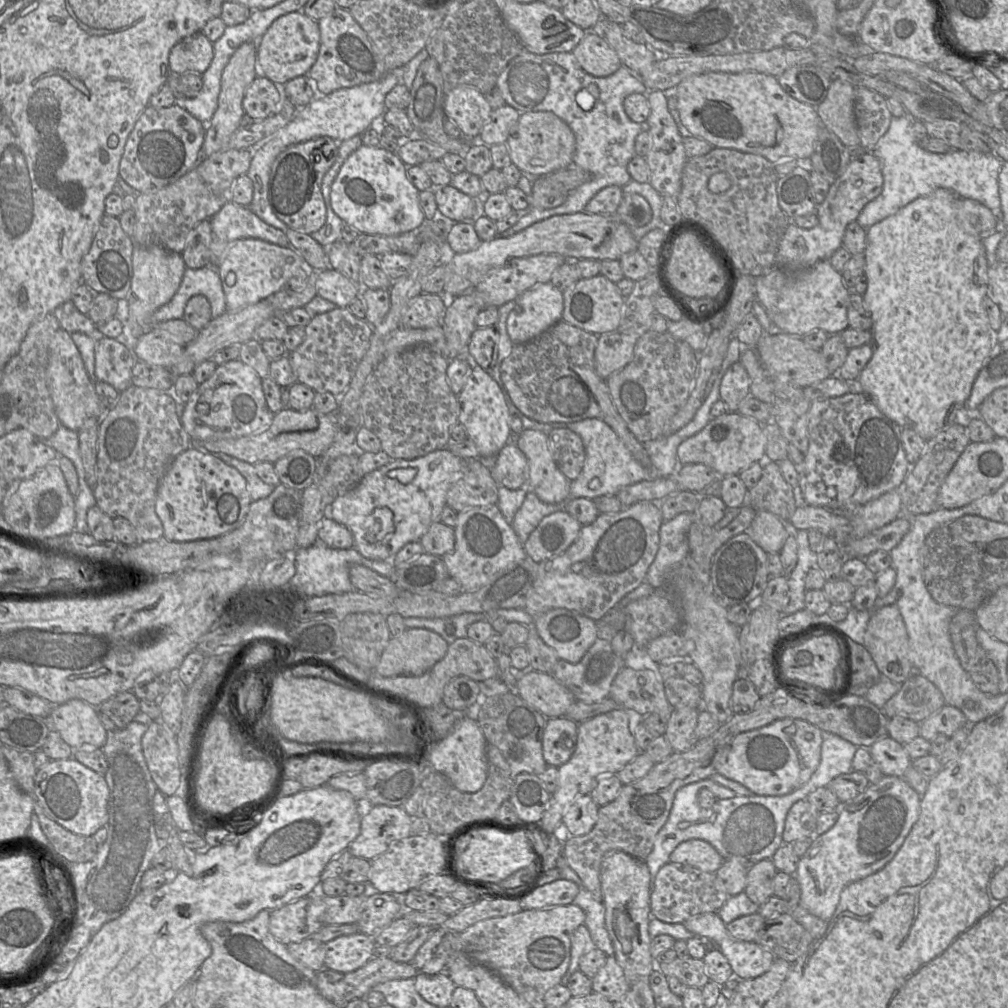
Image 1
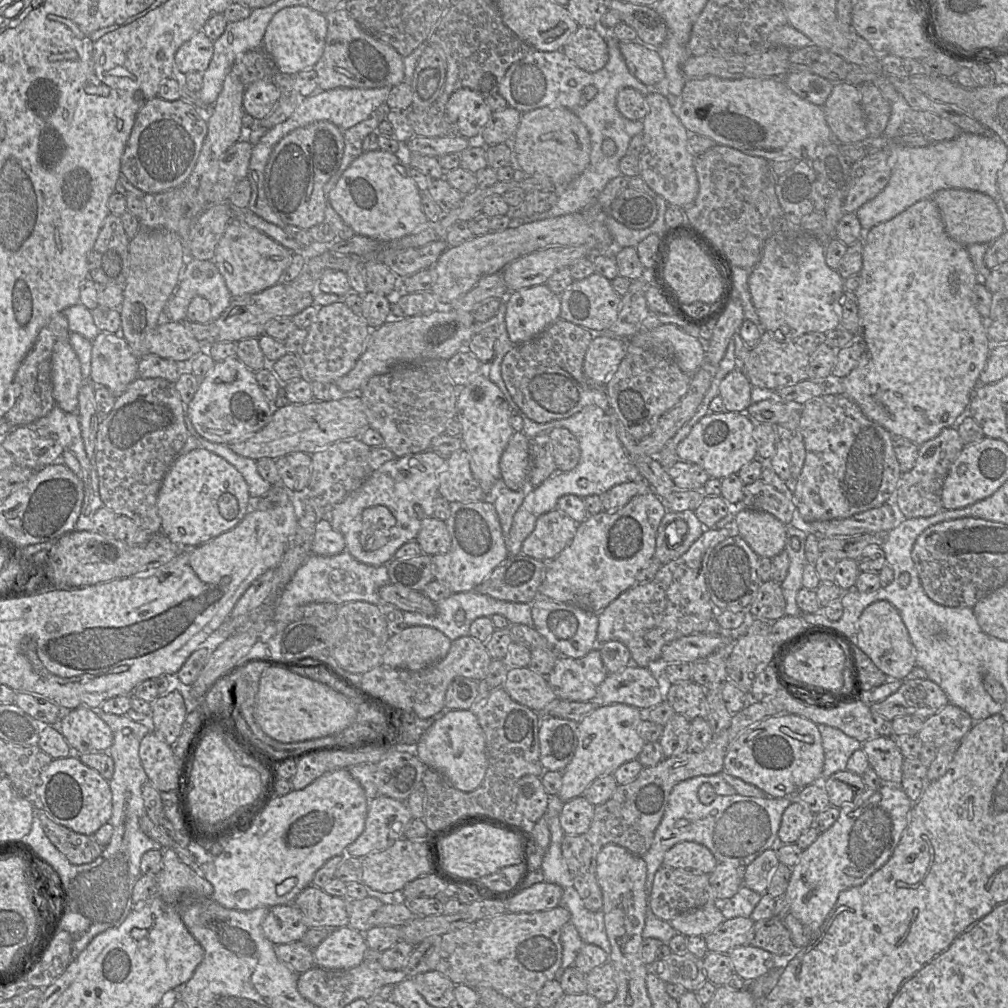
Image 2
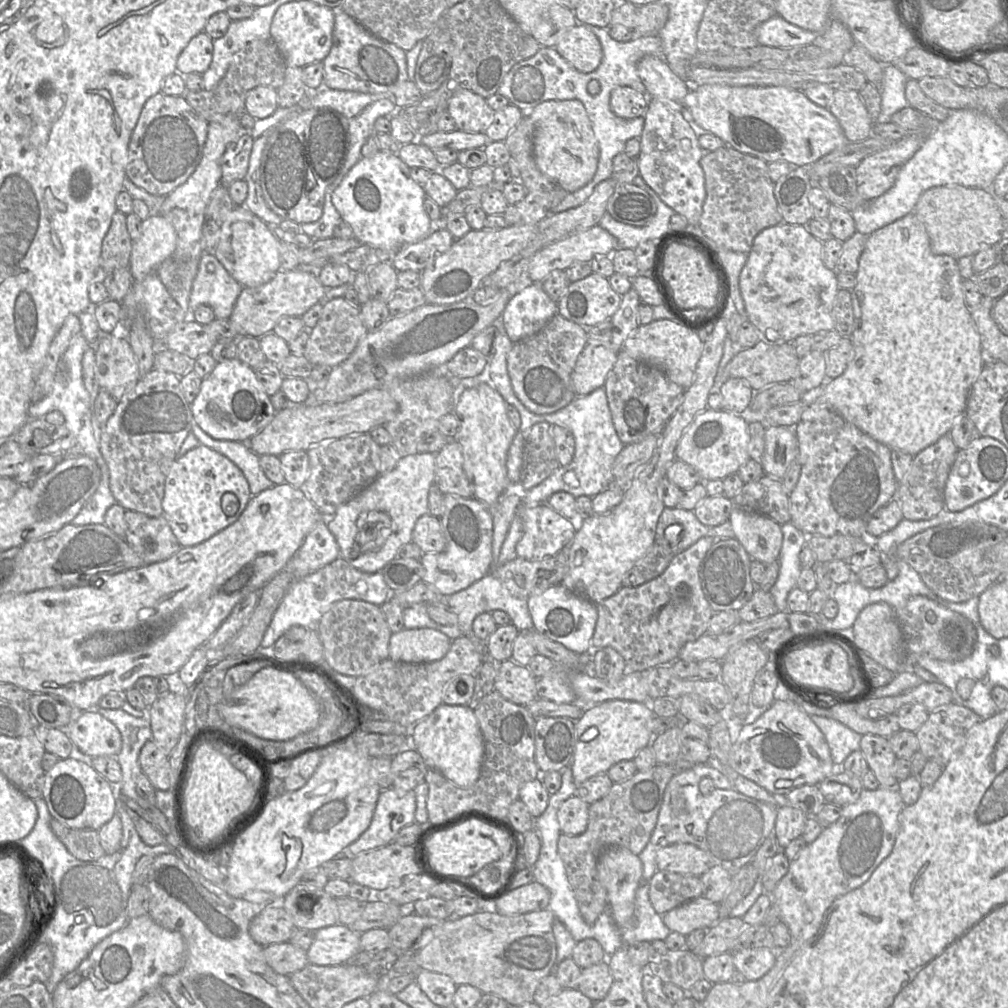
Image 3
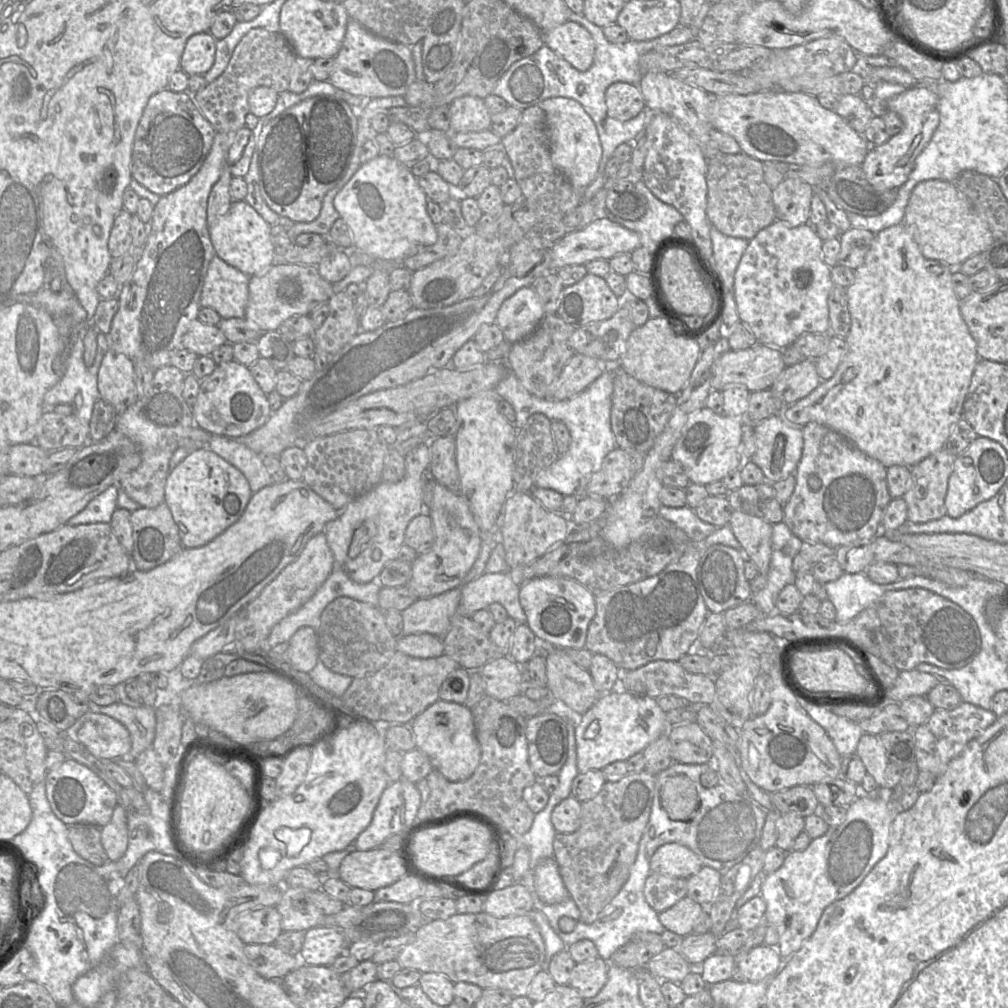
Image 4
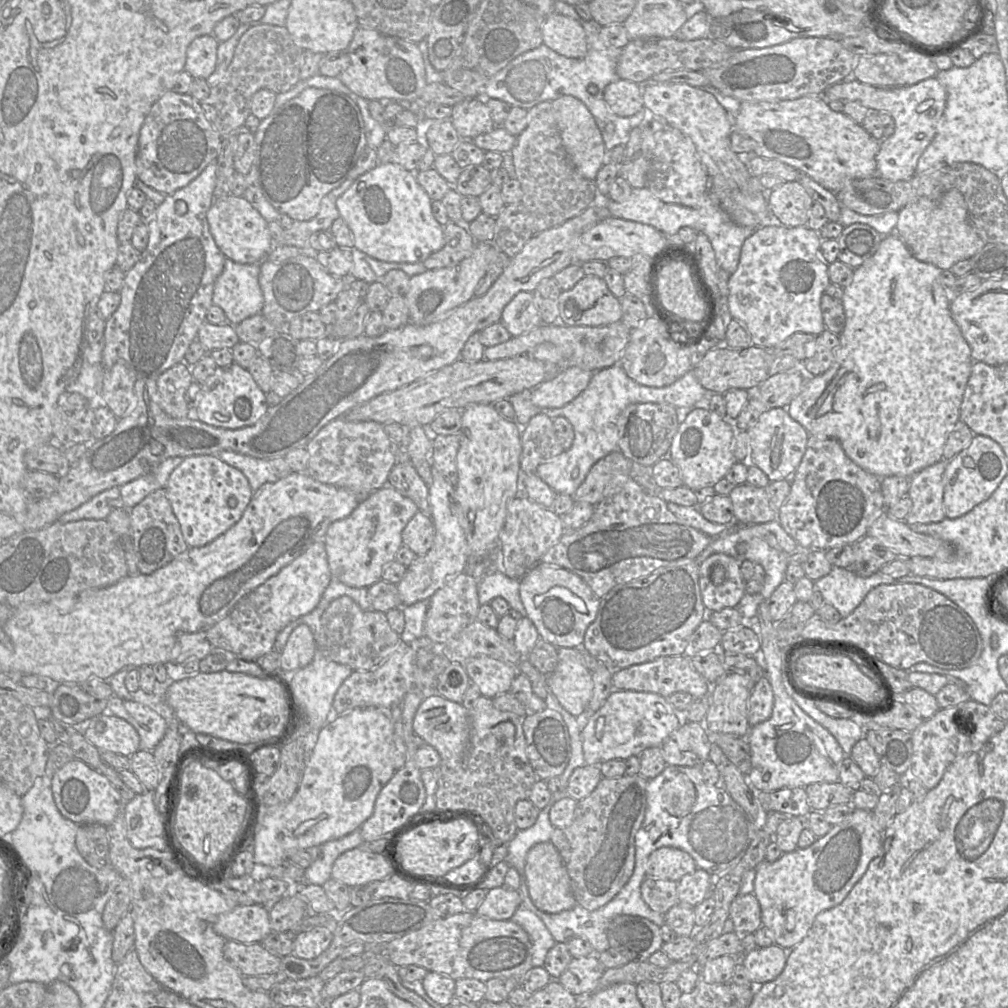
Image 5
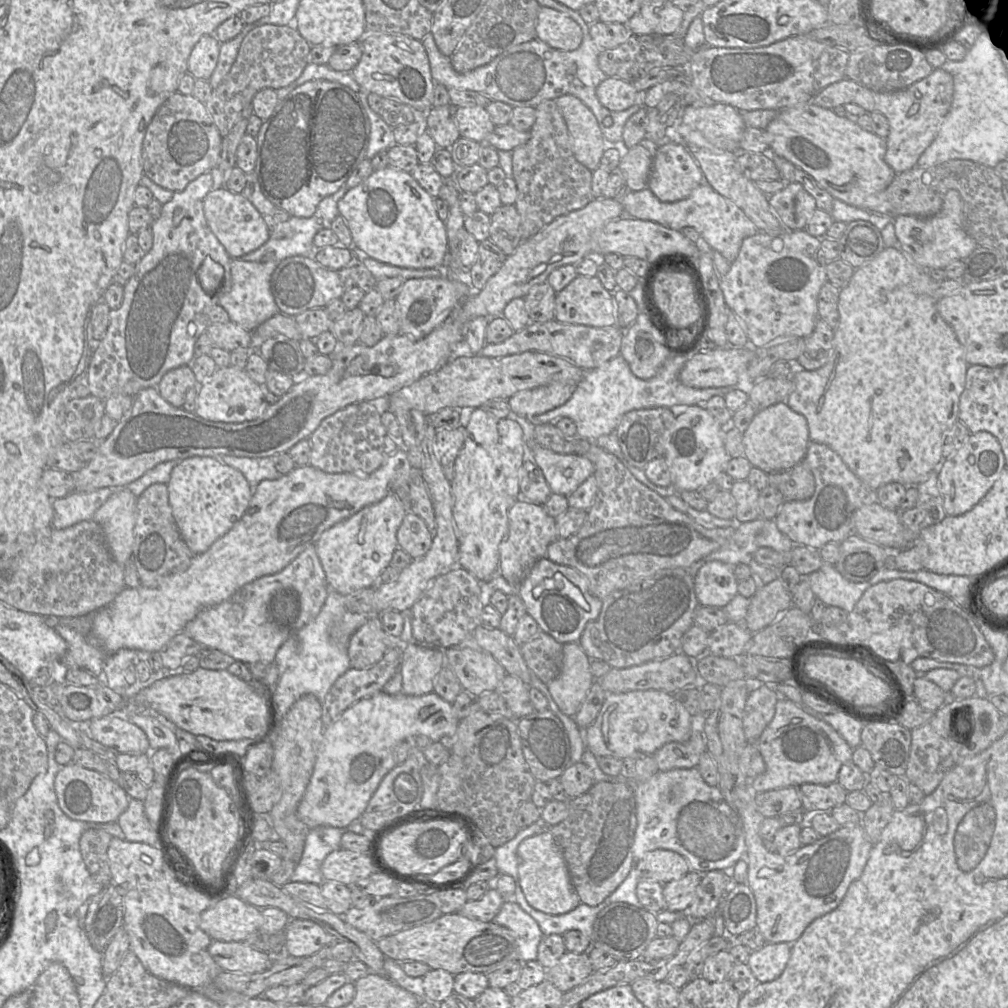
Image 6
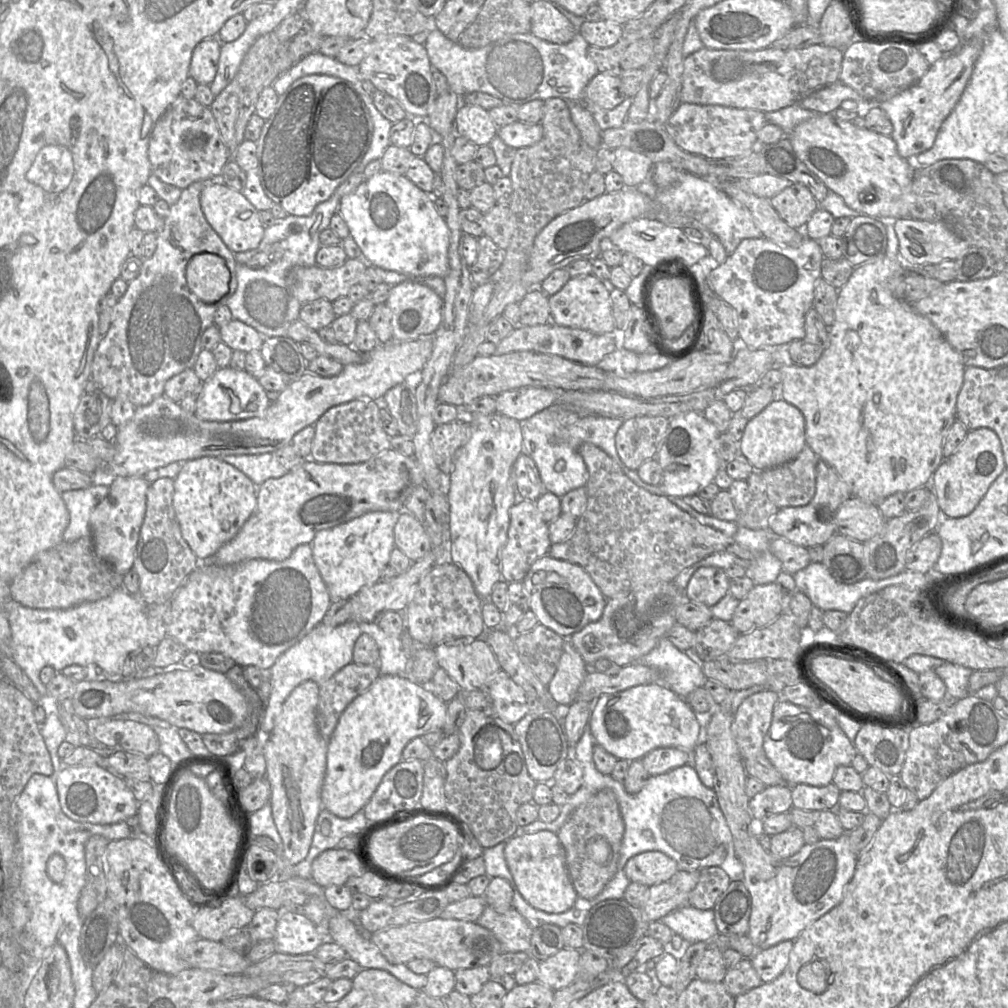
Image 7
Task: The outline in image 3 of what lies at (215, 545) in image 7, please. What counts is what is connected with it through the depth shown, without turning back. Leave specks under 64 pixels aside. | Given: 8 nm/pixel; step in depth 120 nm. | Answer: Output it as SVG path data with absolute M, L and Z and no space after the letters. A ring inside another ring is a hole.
M199 444L172 463L165 479L163 516L180 546L192 547L235 523L251 497L243 472L226 456Z

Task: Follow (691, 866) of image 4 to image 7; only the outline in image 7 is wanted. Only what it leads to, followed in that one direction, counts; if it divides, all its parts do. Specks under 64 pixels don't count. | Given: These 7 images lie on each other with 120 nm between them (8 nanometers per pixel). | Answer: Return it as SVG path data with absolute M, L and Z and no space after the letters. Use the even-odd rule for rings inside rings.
M646 851L631 857L624 866L630 882L651 887L668 882L678 871L675 860L660 851Z

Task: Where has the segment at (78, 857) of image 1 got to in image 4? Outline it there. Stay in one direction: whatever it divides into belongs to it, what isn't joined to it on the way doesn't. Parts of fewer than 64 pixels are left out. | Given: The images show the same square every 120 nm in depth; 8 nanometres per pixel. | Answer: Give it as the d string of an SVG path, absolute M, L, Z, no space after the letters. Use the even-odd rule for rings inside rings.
M72 824L68 826L68 838L75 852L97 866L110 861L102 845L101 828L91 824Z

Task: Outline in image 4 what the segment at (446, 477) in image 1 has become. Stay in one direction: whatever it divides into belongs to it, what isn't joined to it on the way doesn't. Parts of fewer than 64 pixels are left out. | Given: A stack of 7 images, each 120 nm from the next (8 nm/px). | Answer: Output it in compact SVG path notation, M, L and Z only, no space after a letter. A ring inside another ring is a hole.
M430 441L424 442L415 447L405 457L406 473L404 478L395 483L381 481L369 492L363 494L345 506L339 513L338 517L329 521L324 528L327 543L333 553L335 559L335 567L342 569L355 582L368 583L378 580L378 577L384 566L391 560L397 558L398 551L404 544L405 532L410 521L424 512L422 474L429 468L431 462ZM366 520L372 520L376 525L377 533L368 542L367 547L362 550L356 557L351 558L348 554L351 543L354 538L354 532Z

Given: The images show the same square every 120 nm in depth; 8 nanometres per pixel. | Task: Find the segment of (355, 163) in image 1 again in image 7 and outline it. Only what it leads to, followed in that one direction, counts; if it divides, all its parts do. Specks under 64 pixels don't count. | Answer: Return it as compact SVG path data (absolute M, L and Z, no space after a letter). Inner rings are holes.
M380 172L375 174L371 178L361 183L358 188L340 199L338 212L342 215L349 230L350 235L353 237L357 245L362 251L364 260L369 266L379 267L390 271L395 271L404 275L413 276L439 276L445 277L449 271L449 243L450 243L450 230L445 221L445 217L439 215L432 201L432 197L417 187L412 181L410 181L405 175L393 174L389 172Z

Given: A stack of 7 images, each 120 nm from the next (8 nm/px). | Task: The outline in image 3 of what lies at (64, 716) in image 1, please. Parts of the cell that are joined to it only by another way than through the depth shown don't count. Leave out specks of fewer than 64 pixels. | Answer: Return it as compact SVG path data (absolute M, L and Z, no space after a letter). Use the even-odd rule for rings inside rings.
M88 710L77 712L77 718L74 721L70 721L65 728L59 729L66 730L72 744L76 746L89 761L98 756L116 756L121 750L122 739L118 728L98 712Z

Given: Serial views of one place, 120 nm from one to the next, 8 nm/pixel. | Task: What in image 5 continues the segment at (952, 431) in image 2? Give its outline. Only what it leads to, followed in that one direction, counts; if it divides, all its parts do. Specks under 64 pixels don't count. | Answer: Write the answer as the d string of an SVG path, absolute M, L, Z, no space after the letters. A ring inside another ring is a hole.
M946 460L928 466L909 481L912 508L905 518L908 525L940 522L946 518L943 506Z

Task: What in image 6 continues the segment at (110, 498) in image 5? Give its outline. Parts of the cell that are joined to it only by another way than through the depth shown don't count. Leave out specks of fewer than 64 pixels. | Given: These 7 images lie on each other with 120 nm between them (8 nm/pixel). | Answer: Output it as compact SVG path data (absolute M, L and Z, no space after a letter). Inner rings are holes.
M104 487L91 492L72 492L53 500L52 527L64 529L81 521L92 520L95 512L114 493L115 489Z

